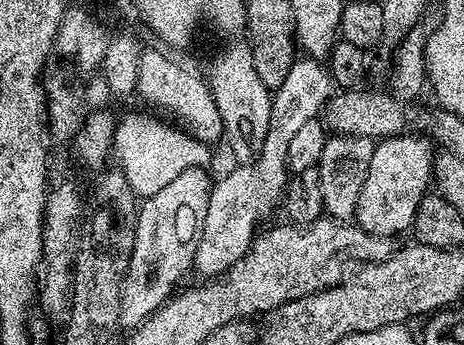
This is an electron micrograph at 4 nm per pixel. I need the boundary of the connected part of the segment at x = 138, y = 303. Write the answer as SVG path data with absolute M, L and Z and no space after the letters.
M200 165L187 167L170 182L170 185L166 185L164 189L159 189L158 193L150 195L140 203L142 204L140 212L137 213L136 219L134 219L133 253L130 257L129 268L126 269L124 280L121 283L120 320L118 322L121 328L135 329L144 320L149 319L159 307L173 297L174 292L177 290L176 282L188 270L190 272L193 270L196 249L206 221L213 184L213 180L208 179L207 173L203 171L204 169Z

